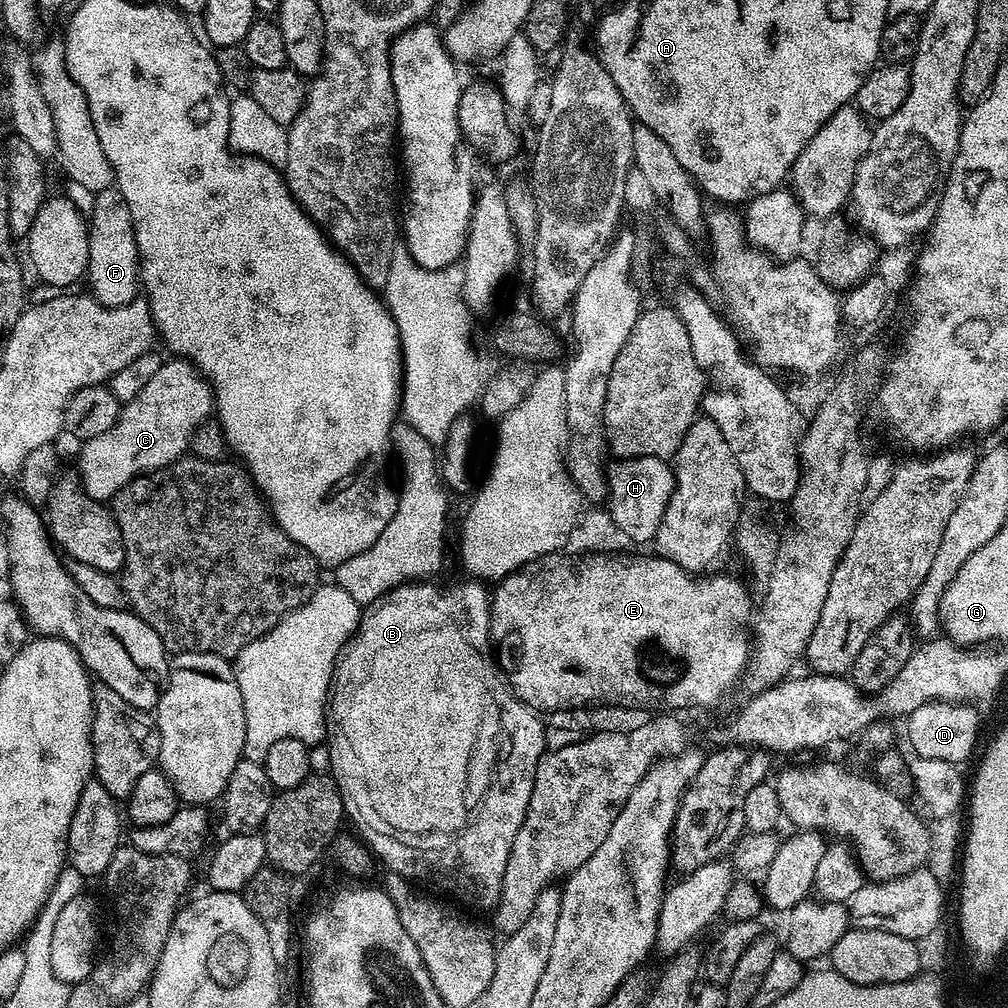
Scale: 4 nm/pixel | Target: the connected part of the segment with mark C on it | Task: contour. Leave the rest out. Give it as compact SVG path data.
M168 358L150 378L146 386L142 386L137 396L125 403L120 409L120 417L106 430L106 434L98 434L98 438L83 441L80 452L80 469L78 475L86 494L101 502L111 501L112 495L119 488L126 486L136 476L145 472L155 472L157 468L165 468L175 460L181 459L189 451L193 436L198 426L209 419L214 412L212 385L200 375L199 370L190 361L183 358Z

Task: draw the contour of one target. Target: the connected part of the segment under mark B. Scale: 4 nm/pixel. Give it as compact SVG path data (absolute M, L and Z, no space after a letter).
M463 578L457 584L428 584L432 582L411 582L400 584L396 588L389 591L383 598L371 609L372 612L363 617L360 626L356 630L355 636L352 637L345 651L340 653L340 659L336 662L336 670L332 674L332 686L328 693L328 707L326 709L326 749L330 754L330 775L336 779L336 785L340 791L342 798L342 806L344 807L345 817L356 826L360 832L359 837L363 843L369 848L369 851L380 861L380 859L388 866L389 873L411 878L413 881L425 880L428 884L433 884L436 888L441 888L444 892L449 892L456 900L461 900L464 904L469 904L472 908L488 908L495 909L496 903L500 900L500 891L502 890L502 878L506 874L506 862L510 858L510 850L514 846L514 834L518 834L518 830L522 826L522 822L526 818L526 810L530 802L530 794L534 786L534 774L541 756L545 753L545 748L541 745L543 731L538 716L532 711L528 705L516 698L515 692L500 677L500 672L496 669L496 664L492 661L492 648L488 645L488 636L490 637L490 621L492 619L492 597L489 589L481 581L475 578Z

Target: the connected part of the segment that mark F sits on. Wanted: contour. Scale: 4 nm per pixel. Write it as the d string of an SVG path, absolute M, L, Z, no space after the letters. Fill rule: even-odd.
M106 187L91 197L92 218L87 221L89 262L86 273L87 291L93 300L107 308L126 306L137 299L142 288L140 278L140 251L136 245L134 226L126 198L119 188Z

